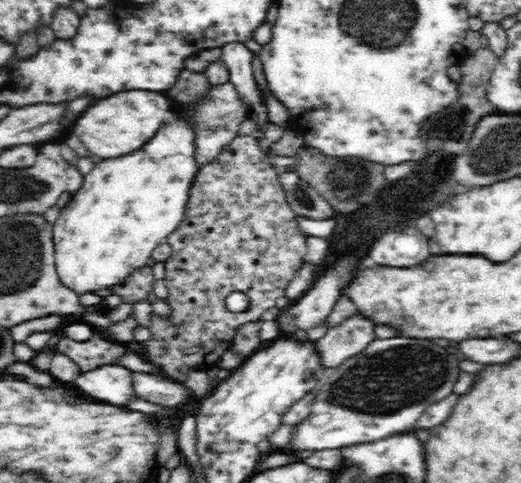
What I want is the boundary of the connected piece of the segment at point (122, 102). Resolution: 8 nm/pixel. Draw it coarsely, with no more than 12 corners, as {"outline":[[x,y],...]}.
{"outline":[[161,92],[115,93],[83,111],[73,133],[93,155],[123,157],[157,135]]}

